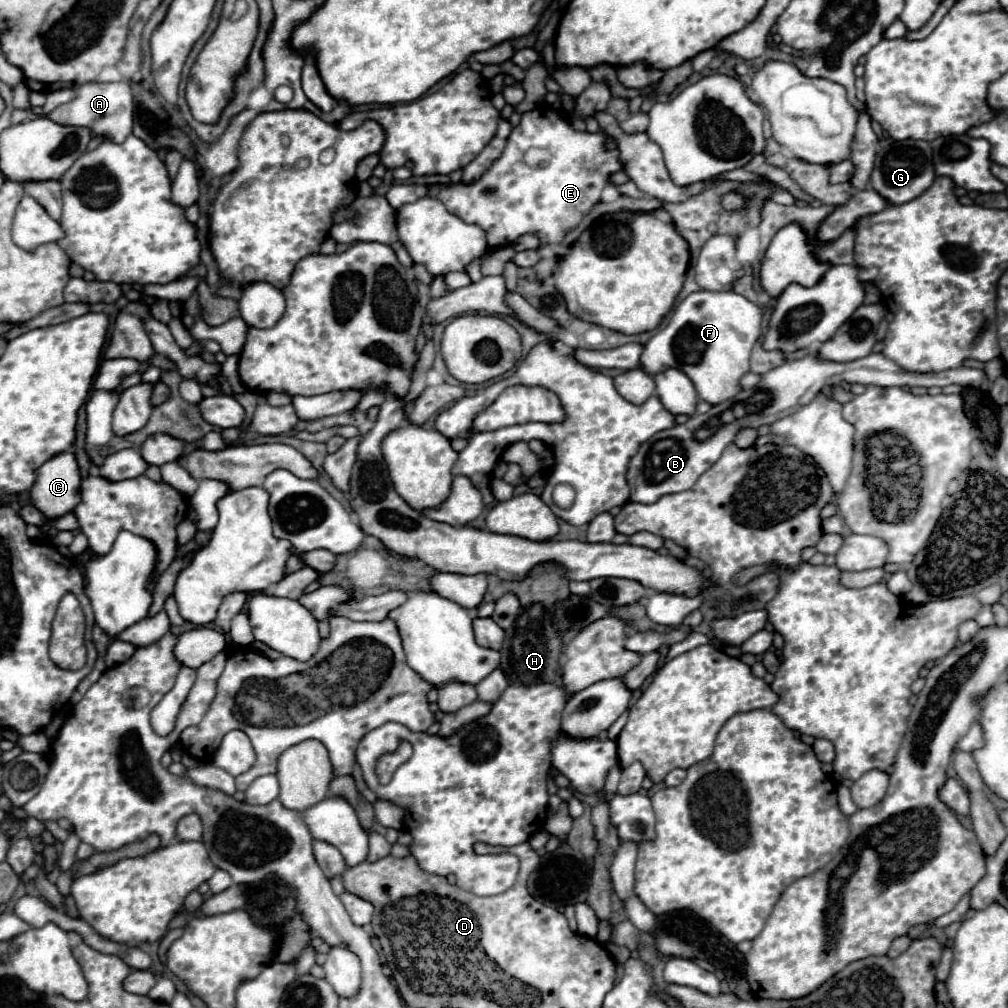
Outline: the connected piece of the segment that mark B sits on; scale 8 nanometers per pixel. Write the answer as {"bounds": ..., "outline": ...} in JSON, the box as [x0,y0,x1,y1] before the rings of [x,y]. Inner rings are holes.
{"bounds":[627,353,985,503],"outline":[[[871,353],[869,357],[857,359],[857,361],[849,361],[849,363],[833,363],[833,361],[819,361],[817,357],[803,357],[803,359],[795,359],[795,361],[785,361],[781,367],[769,371],[767,375],[763,375],[763,381],[759,383],[759,387],[749,389],[749,391],[741,391],[735,399],[725,401],[721,405],[711,407],[705,415],[693,415],[689,417],[685,423],[675,425],[671,429],[659,431],[655,433],[649,441],[645,441],[639,451],[631,457],[629,461],[629,469],[627,469],[627,483],[631,487],[631,501],[637,503],[655,503],[661,495],[667,493],[679,493],[679,491],[687,491],[691,489],[697,479],[703,475],[703,471],[707,471],[717,459],[719,455],[725,451],[725,447],[729,443],[735,441],[735,435],[743,429],[743,427],[761,427],[761,425],[769,425],[775,423],[777,419],[783,419],[783,415],[791,415],[795,413],[799,407],[805,407],[807,403],[811,403],[815,399],[815,395],[821,395],[825,387],[841,387],[843,383],[861,383],[861,385],[879,385],[879,387],[947,387],[947,385],[961,385],[961,387],[979,387],[985,381],[985,371],[981,369],[969,369],[969,367],[957,367],[957,369],[947,369],[947,371],[939,371],[939,373],[911,373],[911,371],[903,371],[895,361],[887,359],[883,353]]]}

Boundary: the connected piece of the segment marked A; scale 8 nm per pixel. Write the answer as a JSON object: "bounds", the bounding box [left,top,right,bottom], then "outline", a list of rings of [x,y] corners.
{"bounds":[47,81,133,143],"outline":[[[113,81],[113,83],[85,83],[77,89],[77,97],[65,105],[53,109],[47,117],[59,125],[69,127],[87,127],[91,129],[93,137],[103,137],[111,143],[123,143],[131,135],[133,127],[133,93],[127,81]]]}

